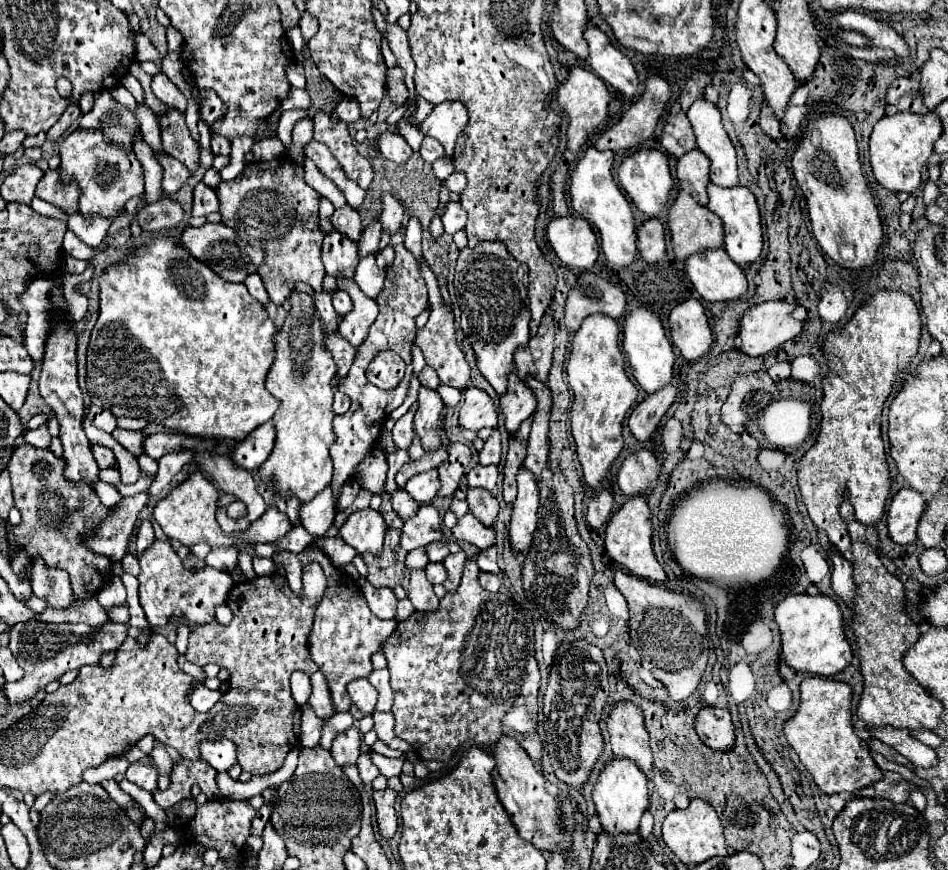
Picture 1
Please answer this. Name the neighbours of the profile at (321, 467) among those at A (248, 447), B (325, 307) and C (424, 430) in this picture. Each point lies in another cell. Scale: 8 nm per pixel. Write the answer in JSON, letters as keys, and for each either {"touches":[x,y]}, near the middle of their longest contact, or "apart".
{"A":{"touches":[273,444]},"B":{"touches":[317,310]},"C":"apart"}

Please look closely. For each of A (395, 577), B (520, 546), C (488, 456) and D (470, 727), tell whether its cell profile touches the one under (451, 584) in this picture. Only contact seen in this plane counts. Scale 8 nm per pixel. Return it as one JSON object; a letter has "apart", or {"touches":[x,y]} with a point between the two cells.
{"A":"apart","B":"apart","C":"apart","D":{"touches":[460,579]}}

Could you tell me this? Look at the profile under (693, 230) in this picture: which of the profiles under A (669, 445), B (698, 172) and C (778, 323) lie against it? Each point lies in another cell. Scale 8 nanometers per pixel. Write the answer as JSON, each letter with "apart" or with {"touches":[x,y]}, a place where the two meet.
{"A":"apart","B":{"touches":[693,197]},"C":"apart"}

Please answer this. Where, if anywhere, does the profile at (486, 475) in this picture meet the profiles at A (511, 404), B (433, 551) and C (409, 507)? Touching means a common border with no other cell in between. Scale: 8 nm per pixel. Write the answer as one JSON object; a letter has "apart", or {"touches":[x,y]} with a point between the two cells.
{"A":"apart","B":"apart","C":"apart"}

